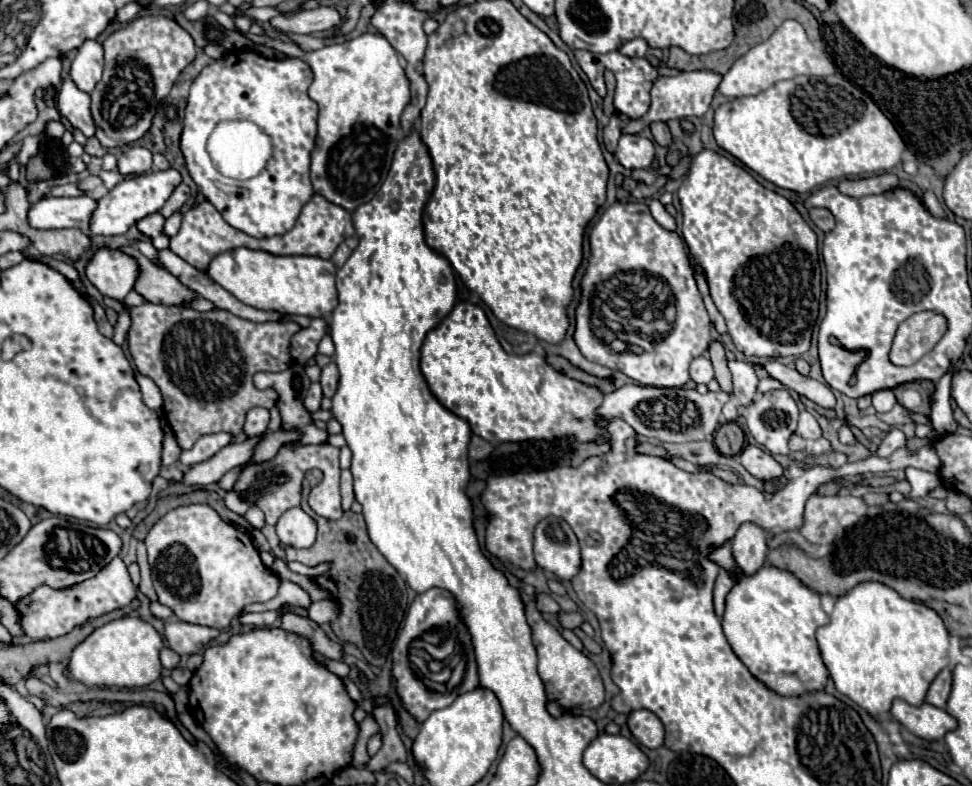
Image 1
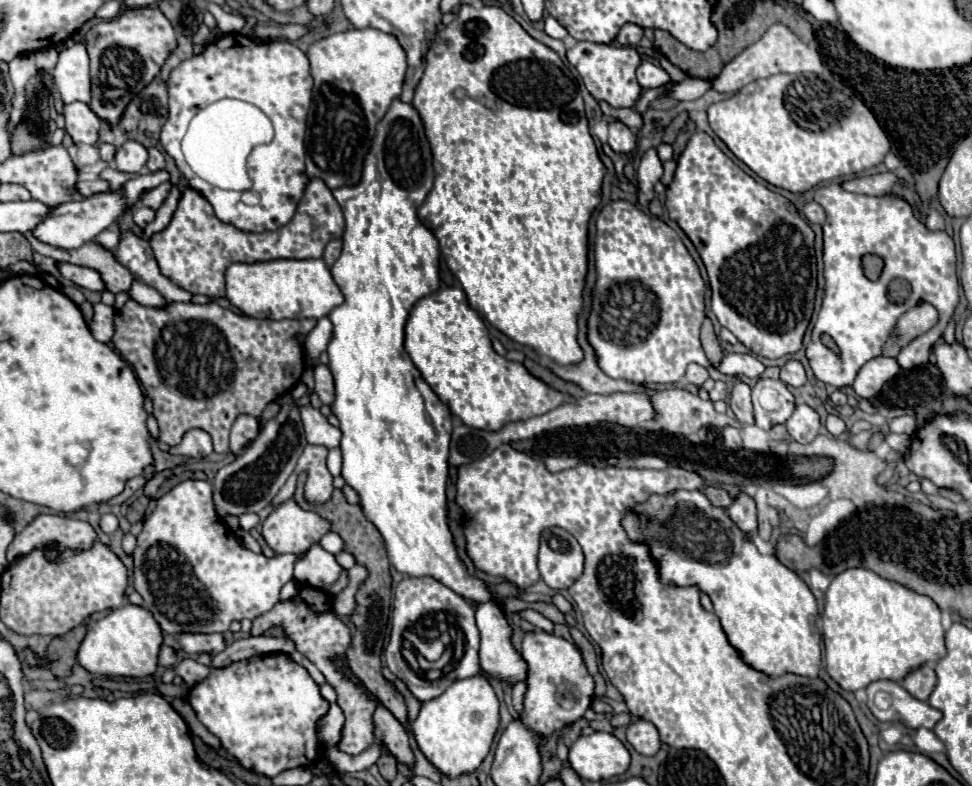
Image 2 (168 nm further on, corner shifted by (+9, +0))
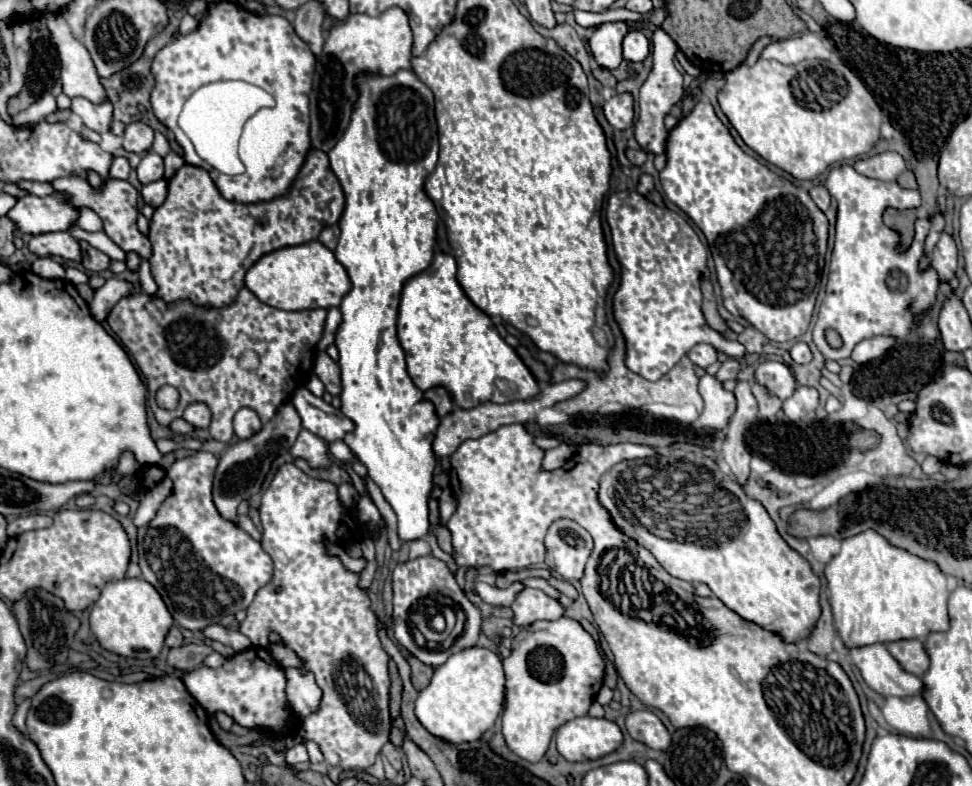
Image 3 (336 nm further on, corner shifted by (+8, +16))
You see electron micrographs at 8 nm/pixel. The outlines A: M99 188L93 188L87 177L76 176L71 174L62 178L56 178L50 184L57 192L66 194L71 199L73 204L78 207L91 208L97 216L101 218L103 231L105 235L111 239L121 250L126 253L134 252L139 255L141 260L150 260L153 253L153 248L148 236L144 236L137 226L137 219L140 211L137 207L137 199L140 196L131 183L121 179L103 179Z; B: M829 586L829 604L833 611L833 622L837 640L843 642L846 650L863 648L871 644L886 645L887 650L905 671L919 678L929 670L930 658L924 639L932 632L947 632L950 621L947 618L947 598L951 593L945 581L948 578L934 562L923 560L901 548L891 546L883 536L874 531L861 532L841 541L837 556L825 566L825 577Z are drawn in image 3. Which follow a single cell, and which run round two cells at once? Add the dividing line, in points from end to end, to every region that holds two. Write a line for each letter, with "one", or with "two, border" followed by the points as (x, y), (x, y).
A: one
B: two, border (922, 640), (919, 638), (898, 639), (885, 644)

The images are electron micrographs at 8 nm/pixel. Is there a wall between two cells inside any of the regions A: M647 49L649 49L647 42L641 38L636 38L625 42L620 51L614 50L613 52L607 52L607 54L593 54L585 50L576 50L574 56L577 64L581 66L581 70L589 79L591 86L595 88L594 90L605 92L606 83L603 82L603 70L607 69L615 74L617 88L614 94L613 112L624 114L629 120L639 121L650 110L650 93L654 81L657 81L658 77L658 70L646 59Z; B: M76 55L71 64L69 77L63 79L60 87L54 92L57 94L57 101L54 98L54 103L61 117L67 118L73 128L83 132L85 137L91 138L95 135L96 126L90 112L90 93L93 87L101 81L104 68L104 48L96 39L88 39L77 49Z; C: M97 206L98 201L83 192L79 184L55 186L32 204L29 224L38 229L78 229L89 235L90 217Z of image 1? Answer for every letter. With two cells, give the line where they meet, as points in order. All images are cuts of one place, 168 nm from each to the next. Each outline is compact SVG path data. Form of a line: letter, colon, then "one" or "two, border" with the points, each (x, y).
A: two, border (620, 50), (629, 57), (645, 58)
B: two, border (69, 76), (78, 87), (89, 93)
C: two, border (83, 193), (76, 196), (46, 196), (42, 198)

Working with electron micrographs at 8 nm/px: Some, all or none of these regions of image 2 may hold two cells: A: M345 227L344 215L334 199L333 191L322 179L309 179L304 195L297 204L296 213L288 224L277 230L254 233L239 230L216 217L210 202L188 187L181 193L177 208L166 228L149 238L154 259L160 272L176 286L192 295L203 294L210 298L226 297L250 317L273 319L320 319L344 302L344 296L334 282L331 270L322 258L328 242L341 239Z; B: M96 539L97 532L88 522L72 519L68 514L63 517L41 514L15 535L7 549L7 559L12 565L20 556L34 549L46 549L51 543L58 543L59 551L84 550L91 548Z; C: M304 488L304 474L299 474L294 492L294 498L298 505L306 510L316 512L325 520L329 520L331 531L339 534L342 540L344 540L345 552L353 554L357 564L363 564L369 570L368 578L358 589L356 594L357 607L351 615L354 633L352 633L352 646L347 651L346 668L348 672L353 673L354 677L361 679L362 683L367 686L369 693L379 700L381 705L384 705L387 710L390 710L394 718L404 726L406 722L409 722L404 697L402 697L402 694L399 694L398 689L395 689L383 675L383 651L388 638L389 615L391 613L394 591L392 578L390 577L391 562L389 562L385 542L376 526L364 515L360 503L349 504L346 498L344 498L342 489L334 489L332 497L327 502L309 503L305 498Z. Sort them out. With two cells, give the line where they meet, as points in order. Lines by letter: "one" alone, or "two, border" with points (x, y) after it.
A: two, border (321, 258), (279, 258), (251, 263), (235, 262), (224, 273), (225, 296)
B: one
C: one

